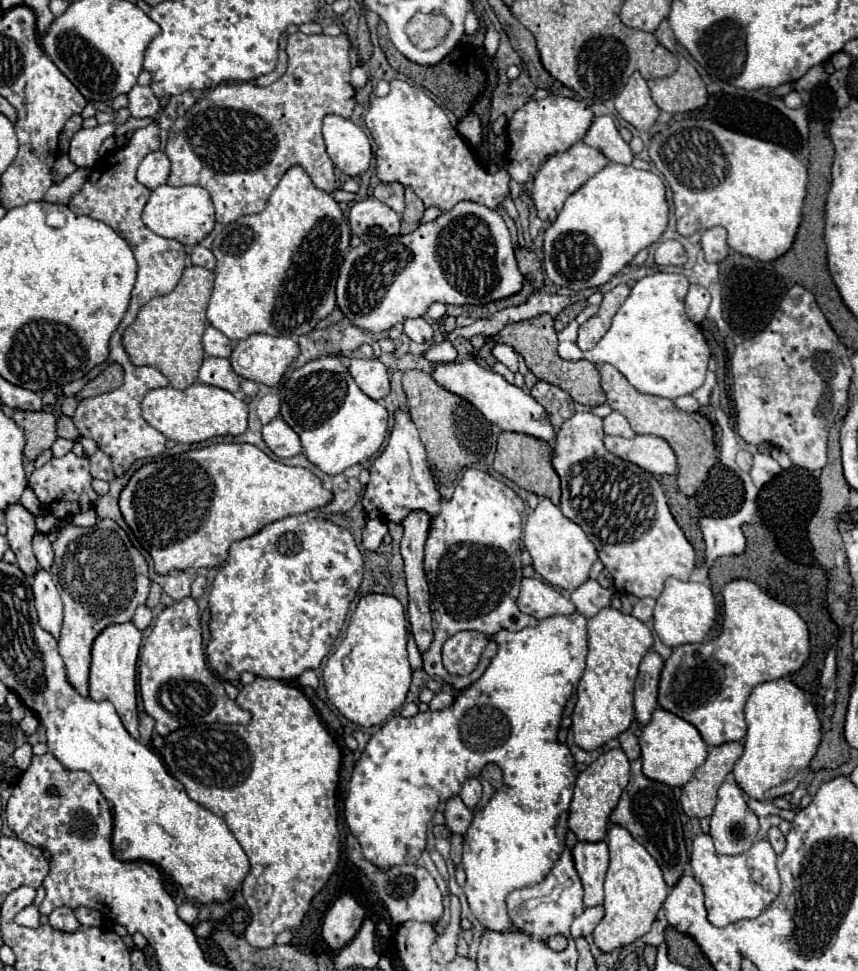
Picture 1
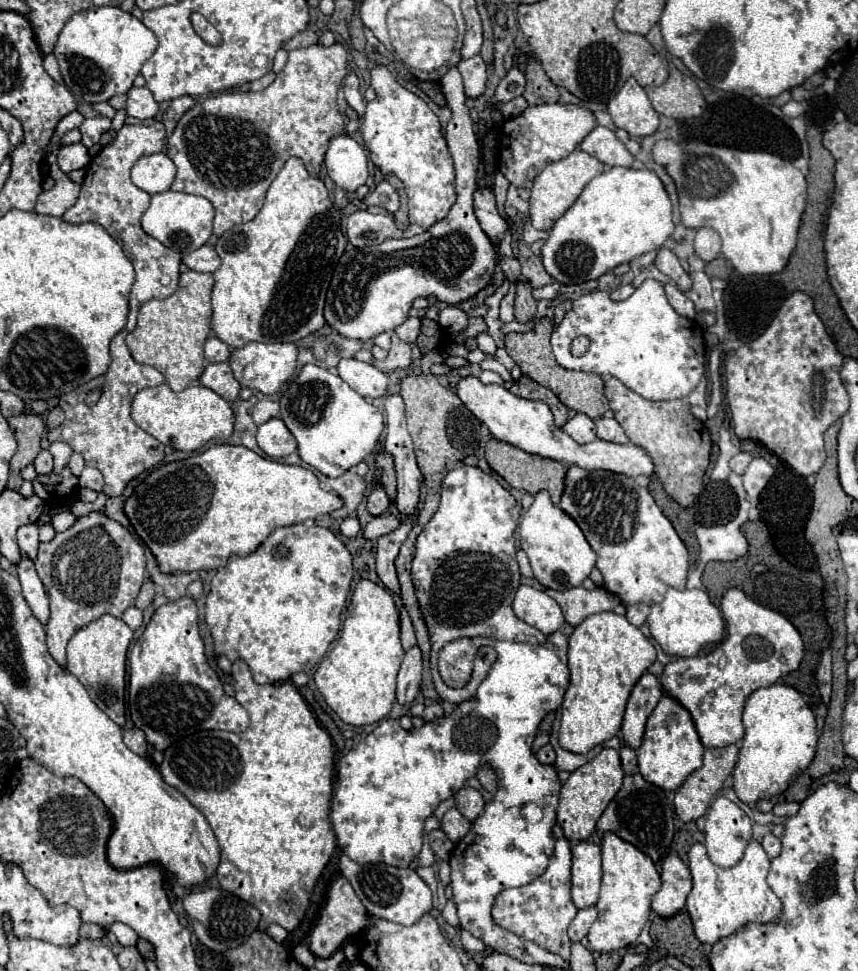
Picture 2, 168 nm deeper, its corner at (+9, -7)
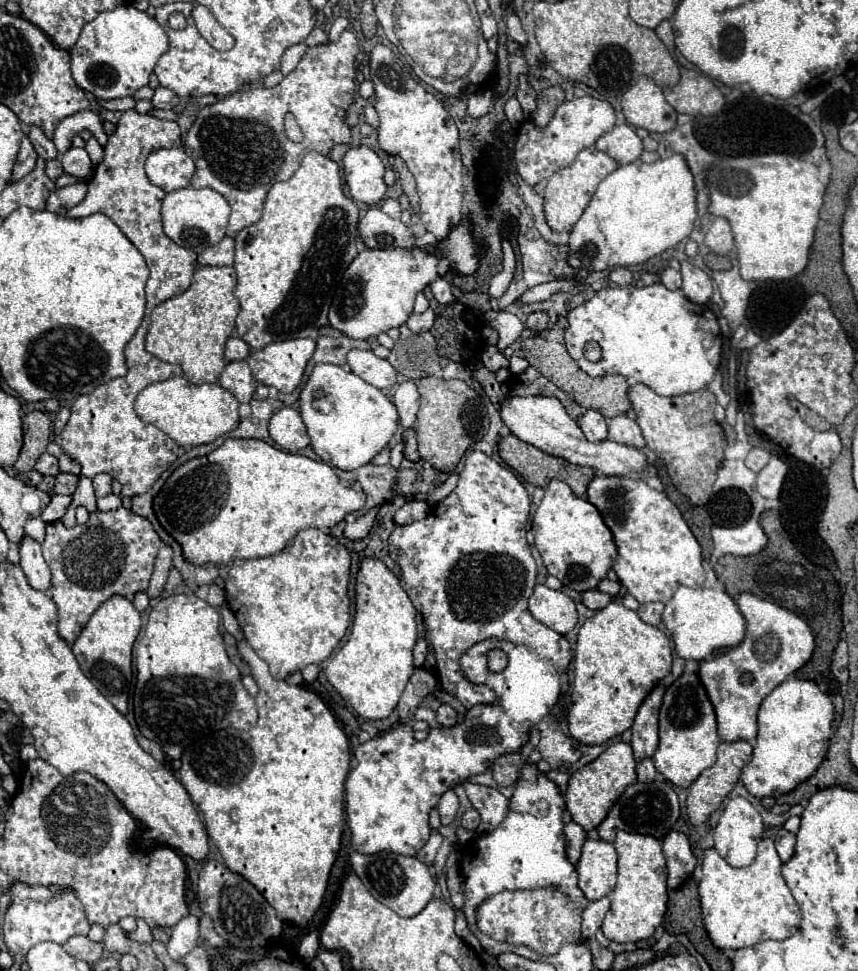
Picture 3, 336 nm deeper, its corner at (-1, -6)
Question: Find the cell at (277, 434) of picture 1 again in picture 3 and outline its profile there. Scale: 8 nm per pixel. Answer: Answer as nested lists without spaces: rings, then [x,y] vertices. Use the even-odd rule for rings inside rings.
[[[294,407],[280,409],[270,419],[270,437],[286,451],[300,451],[304,449],[310,439],[306,433],[306,425],[300,417],[300,411]]]

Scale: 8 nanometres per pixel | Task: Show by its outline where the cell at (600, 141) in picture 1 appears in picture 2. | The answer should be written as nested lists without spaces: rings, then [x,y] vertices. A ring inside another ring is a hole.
[[[596,126],[580,144],[580,150],[584,150],[590,156],[596,156],[606,166],[622,166],[630,168],[634,162],[634,156],[626,150],[626,146],[614,136],[610,128]]]

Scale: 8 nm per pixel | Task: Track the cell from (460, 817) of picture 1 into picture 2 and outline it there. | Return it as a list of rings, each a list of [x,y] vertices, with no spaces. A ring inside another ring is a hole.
[[[450,808],[444,818],[440,820],[440,828],[444,830],[444,834],[452,840],[452,842],[458,842],[460,838],[464,838],[470,830],[470,822],[456,810],[456,808]]]

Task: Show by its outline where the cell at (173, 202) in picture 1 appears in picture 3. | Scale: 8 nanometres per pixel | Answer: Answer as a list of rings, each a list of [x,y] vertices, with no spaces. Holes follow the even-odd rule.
[[[184,187],[178,191],[172,191],[164,197],[162,203],[162,219],[164,219],[164,233],[178,245],[192,249],[194,253],[202,253],[208,247],[216,245],[226,237],[226,225],[228,225],[230,205],[228,201],[214,189],[194,189]]]

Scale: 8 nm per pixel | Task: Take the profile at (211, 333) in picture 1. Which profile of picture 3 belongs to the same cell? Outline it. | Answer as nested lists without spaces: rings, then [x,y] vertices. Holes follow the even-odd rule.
[[[232,335],[226,343],[226,359],[228,361],[242,361],[252,353],[250,345],[246,341],[242,341],[238,335]]]

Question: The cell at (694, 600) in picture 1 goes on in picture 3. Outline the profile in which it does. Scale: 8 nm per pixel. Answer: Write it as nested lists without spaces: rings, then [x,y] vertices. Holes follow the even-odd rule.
[[[680,585],[684,587],[678,587],[676,589],[676,593],[674,593],[674,597],[666,603],[666,611],[664,611],[664,623],[666,623],[666,627],[668,627],[668,631],[670,631],[670,635],[672,635],[672,639],[674,639],[674,645],[676,645],[676,653],[678,653],[678,657],[682,657],[682,659],[694,659],[694,661],[702,661],[702,659],[706,659],[714,649],[720,649],[720,647],[736,647],[742,639],[744,639],[744,633],[746,633],[746,623],[744,623],[744,615],[738,611],[738,605],[734,603],[734,599],[726,593],[726,587],[724,587],[725,591],[722,589],[702,589],[702,587],[686,587],[686,585]]]

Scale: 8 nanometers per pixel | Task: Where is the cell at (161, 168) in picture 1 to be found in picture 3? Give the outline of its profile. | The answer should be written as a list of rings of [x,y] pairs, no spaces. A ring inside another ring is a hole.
[[[182,147],[160,149],[148,155],[146,175],[162,191],[170,193],[190,185],[194,175],[194,161],[184,153]]]

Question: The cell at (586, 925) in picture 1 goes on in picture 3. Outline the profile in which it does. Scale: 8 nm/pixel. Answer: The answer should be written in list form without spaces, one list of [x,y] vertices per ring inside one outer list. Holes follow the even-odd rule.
[[[602,897],[598,901],[592,901],[584,913],[582,913],[582,937],[584,939],[592,939],[594,933],[600,929],[602,919],[606,915],[606,911],[610,909],[610,901],[608,897]]]

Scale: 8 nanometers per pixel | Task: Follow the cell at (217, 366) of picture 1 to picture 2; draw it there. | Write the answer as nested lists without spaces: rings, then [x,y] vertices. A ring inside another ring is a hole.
[[[228,362],[206,364],[206,368],[200,376],[200,384],[214,390],[218,396],[222,396],[228,402],[234,402],[238,398],[238,392],[240,392],[240,384],[232,376]]]

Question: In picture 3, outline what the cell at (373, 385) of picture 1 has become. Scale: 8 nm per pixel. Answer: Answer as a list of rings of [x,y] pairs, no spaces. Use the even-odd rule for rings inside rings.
[[[352,349],[348,353],[348,367],[354,375],[378,389],[390,389],[398,381],[398,373],[388,359],[376,357],[370,349]]]

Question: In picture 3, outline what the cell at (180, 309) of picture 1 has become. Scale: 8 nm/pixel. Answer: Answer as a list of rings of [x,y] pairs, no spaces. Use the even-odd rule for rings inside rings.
[[[198,267],[192,279],[192,285],[182,295],[176,295],[160,303],[152,311],[150,331],[146,335],[146,351],[150,351],[162,361],[180,365],[184,369],[184,377],[190,383],[196,383],[196,385],[218,383],[218,377],[228,363],[224,359],[224,347],[230,335],[234,333],[234,323],[238,315],[238,299],[234,297],[234,285],[236,285],[236,271],[232,267]]]

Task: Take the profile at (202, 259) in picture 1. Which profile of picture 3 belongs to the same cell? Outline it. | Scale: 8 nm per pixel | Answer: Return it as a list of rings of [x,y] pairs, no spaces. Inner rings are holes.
[[[224,237],[218,245],[198,255],[200,265],[232,265],[234,263],[234,239]]]

